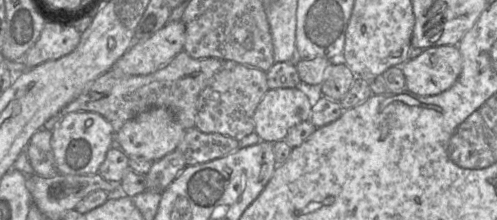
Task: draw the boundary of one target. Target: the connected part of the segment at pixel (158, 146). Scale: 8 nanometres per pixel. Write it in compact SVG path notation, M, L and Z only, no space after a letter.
M155 107L128 120L116 133L116 140L120 149L129 158L143 157L154 162L175 150L185 132L186 130L178 123L169 109Z

